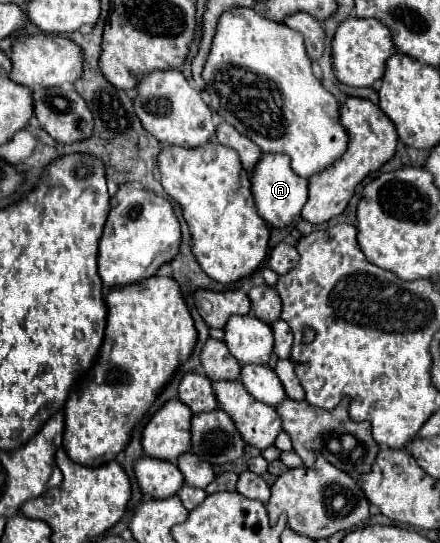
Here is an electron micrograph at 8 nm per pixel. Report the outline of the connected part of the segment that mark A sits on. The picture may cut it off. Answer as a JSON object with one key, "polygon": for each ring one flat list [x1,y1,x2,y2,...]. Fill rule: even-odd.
{"polygon":[[263,153,261,161,255,167,255,173,251,175,251,183,253,183,253,195,255,195,259,215,267,221,269,227,285,229,299,221,301,209,307,203,309,187,307,187,307,179,303,179,291,171,287,155]]}

